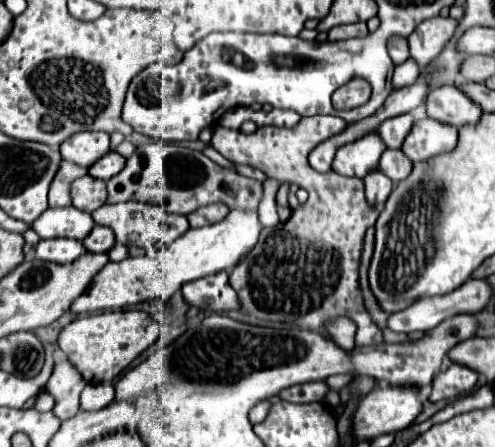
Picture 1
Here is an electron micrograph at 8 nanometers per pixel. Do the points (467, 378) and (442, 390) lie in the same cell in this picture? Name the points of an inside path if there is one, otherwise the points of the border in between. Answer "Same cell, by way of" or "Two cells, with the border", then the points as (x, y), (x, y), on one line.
Same cell, by way of (458, 382), (441, 383)

